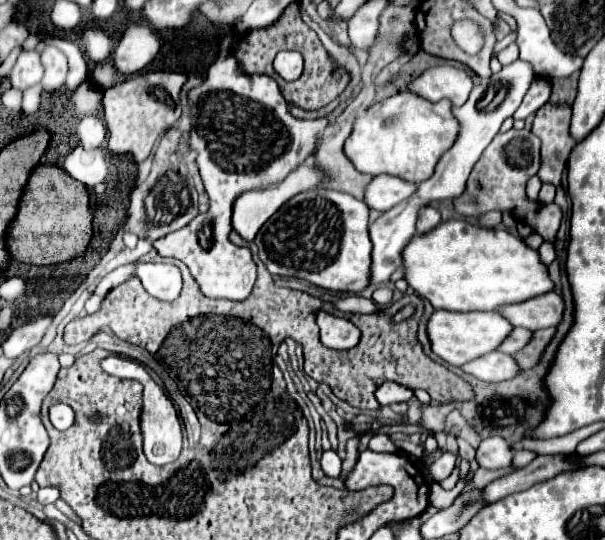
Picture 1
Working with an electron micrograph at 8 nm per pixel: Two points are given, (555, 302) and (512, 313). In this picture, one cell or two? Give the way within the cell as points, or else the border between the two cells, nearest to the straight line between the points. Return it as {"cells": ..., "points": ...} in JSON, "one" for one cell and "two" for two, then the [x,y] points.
{"cells":"one","points":[[533,306]]}

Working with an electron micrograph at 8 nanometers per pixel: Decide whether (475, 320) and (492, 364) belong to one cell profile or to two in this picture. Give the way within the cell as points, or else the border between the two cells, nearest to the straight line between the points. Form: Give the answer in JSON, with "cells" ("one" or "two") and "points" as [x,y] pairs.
{"cells":"two","points":[[461,368],[467,365],[468,363],[474,361],[474,359],[482,358],[482,355],[492,354],[492,351],[499,350]]}

